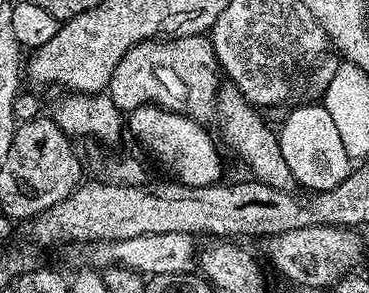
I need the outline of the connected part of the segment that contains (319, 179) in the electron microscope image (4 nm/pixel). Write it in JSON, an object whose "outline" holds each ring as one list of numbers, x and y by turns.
{"outline":[[322,104,297,107,284,120,283,127,278,127,277,137,281,156,285,156,285,164,289,164,289,172,293,172,300,187,311,186,307,188,315,192,337,188,337,184,351,174,353,160,345,152,345,144,341,144,333,116,329,116]]}

